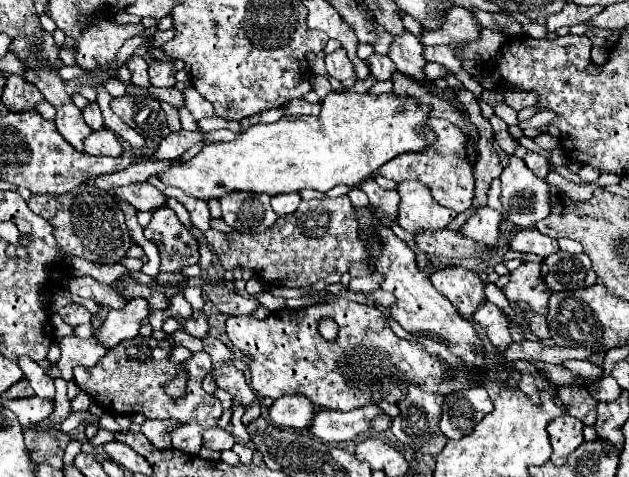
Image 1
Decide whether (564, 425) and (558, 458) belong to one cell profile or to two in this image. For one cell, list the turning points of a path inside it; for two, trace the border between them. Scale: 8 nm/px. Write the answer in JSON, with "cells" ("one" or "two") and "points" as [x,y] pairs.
{"cells":"one","points":[[559,452]]}

